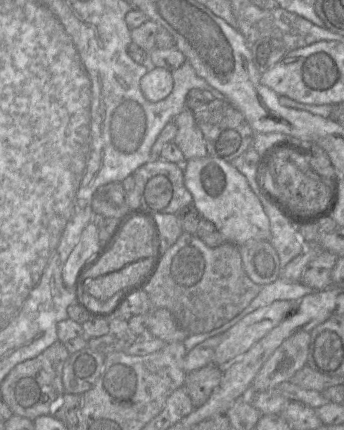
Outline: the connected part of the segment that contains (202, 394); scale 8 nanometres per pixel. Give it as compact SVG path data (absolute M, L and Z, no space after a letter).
M214 364L186 373L184 388L194 408L202 406L219 385L224 367Z

